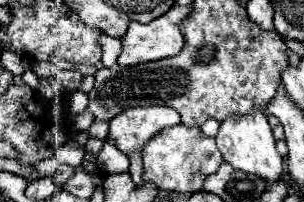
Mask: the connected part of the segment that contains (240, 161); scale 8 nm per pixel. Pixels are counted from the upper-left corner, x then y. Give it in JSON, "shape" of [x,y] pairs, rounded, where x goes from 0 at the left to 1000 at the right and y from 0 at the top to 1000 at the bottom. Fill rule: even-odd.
{"shape":[[[826,554],[806,574],[753,574],[747,594],[727,604],[727,634],[720,634],[707,693],[734,762],[734,792],[747,812],[760,812],[773,842],[813,851],[826,871],[852,871],[885,921],[918,901],[918,881],[931,871],[938,792],[905,733],[905,683],[891,663],[891,624],[865,554]]]}

